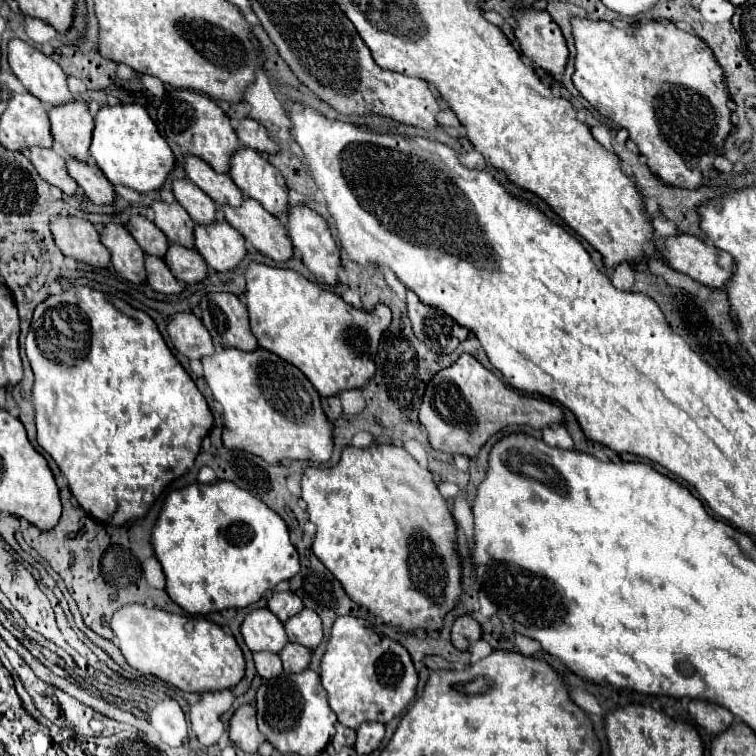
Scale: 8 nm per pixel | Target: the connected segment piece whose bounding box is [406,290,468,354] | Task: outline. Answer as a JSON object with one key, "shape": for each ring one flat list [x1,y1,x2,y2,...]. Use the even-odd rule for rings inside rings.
{"shape":[[408,290,408,316,414,328,414,334,436,352,454,352,460,342,466,340,468,330,460,324,456,324,452,318,448,318,444,312,432,310,430,306,424,306,414,292]]}

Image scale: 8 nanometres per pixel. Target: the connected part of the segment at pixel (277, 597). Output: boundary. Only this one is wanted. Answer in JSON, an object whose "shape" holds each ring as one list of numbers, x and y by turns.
{"shape":[[274,592,268,598,268,608,276,614,278,620,286,622,290,616,294,616,296,612,300,612,304,608,304,604,300,602,300,598,292,592]]}

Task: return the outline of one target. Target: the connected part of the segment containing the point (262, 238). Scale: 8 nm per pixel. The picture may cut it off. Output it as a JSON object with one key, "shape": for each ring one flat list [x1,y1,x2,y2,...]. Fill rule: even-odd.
{"shape":[[244,194,238,208,220,206,226,222,234,226,256,250,270,256,276,262,286,262,292,258,292,244,284,224,270,212,266,212,260,202]]}

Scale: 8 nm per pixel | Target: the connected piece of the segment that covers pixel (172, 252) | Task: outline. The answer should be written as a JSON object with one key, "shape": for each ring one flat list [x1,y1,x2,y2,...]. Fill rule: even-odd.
{"shape":[[170,244,164,262,172,270,172,274,184,284,196,284,206,276,206,262,194,248]]}

